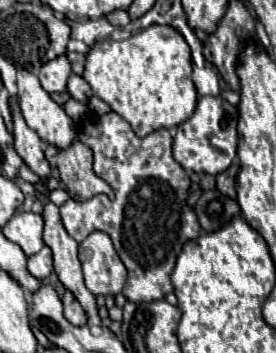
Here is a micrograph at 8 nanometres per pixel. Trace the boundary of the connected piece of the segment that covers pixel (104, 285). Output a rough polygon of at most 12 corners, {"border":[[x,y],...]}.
{"border":[[96,231],[78,251],[86,287],[118,295],[128,271]]}

